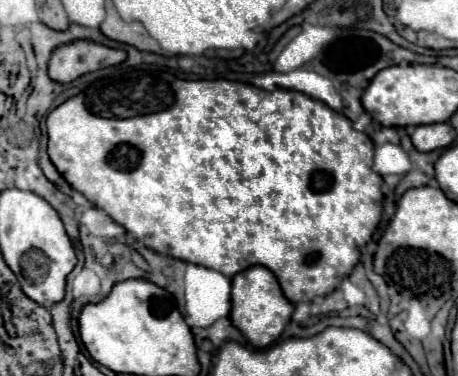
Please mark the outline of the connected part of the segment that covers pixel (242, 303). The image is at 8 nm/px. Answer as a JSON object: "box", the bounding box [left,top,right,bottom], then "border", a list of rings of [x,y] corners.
{"box":[232,266,294,348],"border":[[[250,266],[232,278],[232,324],[248,338],[254,348],[270,346],[290,322],[294,304],[288,302],[280,290],[276,276],[264,266]]]}

